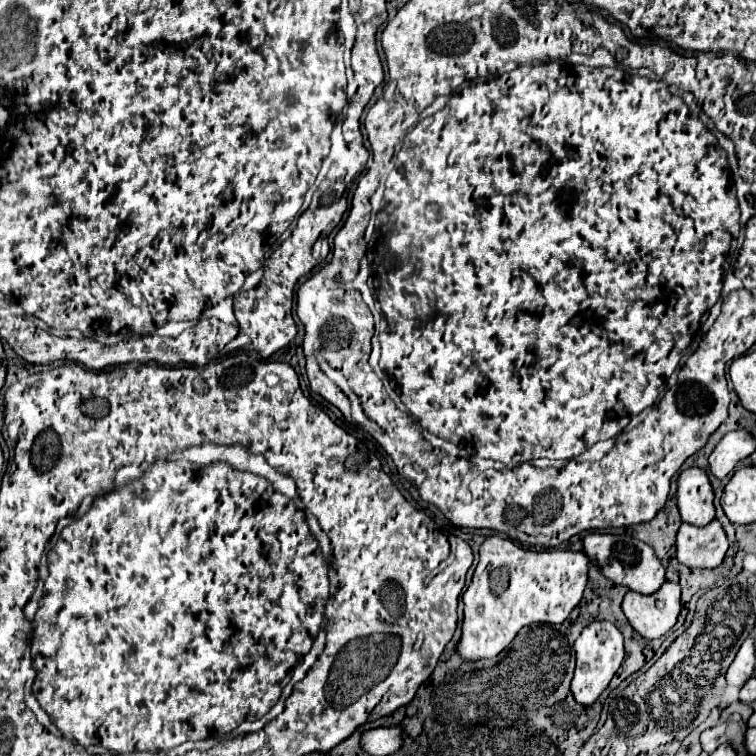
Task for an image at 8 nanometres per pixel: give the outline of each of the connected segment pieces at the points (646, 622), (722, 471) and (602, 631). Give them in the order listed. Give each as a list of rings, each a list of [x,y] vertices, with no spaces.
[[[665,582],[653,594],[627,592],[623,612],[631,626],[643,638],[661,638],[677,622],[681,608],[681,590],[675,582]]]
[[[745,430],[727,432],[709,456],[709,470],[715,478],[725,478],[739,460],[755,450],[755,440]]]
[[[593,622],[585,626],[583,636],[575,640],[575,654],[577,654],[577,668],[571,680],[571,692],[581,706],[591,706],[599,698],[599,694],[609,686],[611,678],[615,676],[615,672],[623,662],[625,656],[623,636],[611,622]]]

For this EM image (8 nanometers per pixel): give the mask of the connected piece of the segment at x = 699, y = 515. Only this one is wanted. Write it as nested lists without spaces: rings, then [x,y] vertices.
[[[687,468],[677,478],[677,508],[681,520],[693,526],[705,526],[715,518],[713,488],[707,472],[701,468]]]

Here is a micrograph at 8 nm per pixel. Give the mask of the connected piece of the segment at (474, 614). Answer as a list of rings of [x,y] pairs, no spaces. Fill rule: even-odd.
[[[495,535],[485,538],[485,542],[479,548],[477,570],[473,574],[469,588],[463,594],[465,610],[461,624],[461,640],[455,646],[459,658],[471,662],[495,658],[509,646],[509,642],[523,626],[537,622],[557,624],[565,620],[583,596],[587,584],[587,564],[589,560],[581,552],[536,552],[522,548],[506,536]],[[501,566],[509,570],[509,586],[501,596],[495,596],[489,590],[489,574]]]

